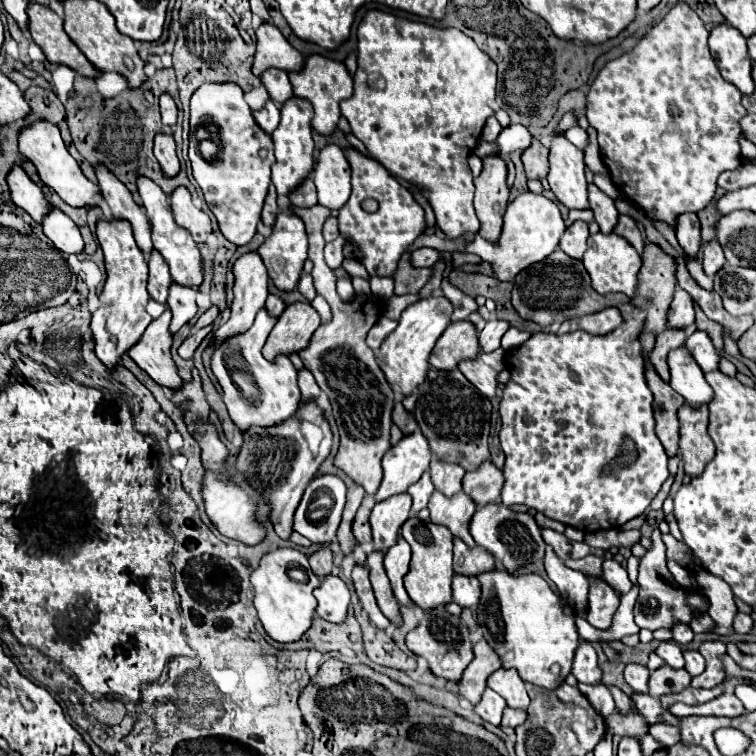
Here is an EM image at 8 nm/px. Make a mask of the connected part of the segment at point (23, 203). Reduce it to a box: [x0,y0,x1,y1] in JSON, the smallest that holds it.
[8,168,52,224]

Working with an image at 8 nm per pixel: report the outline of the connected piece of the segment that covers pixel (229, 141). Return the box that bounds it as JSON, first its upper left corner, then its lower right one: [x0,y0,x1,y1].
[190,84,276,246]

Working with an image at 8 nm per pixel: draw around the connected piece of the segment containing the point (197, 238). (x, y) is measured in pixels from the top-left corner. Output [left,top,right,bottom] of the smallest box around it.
[170,188,212,242]

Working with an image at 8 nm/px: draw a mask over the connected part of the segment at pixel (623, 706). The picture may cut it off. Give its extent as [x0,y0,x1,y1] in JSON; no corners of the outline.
[610,686,632,714]

